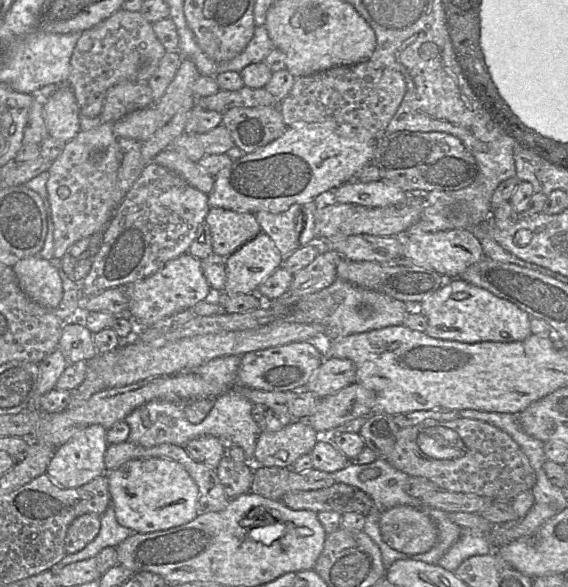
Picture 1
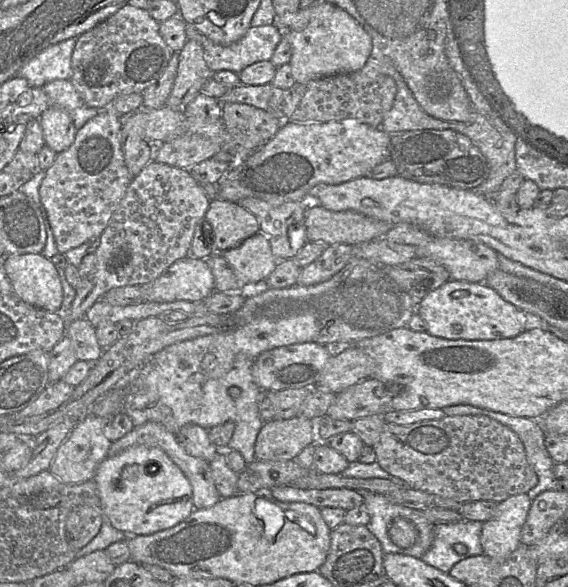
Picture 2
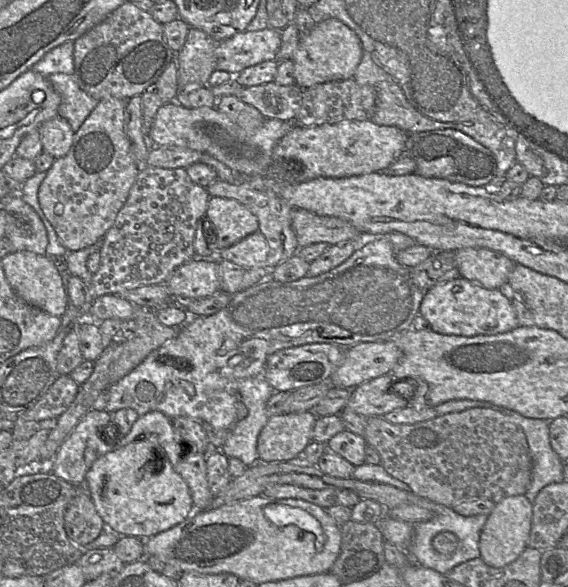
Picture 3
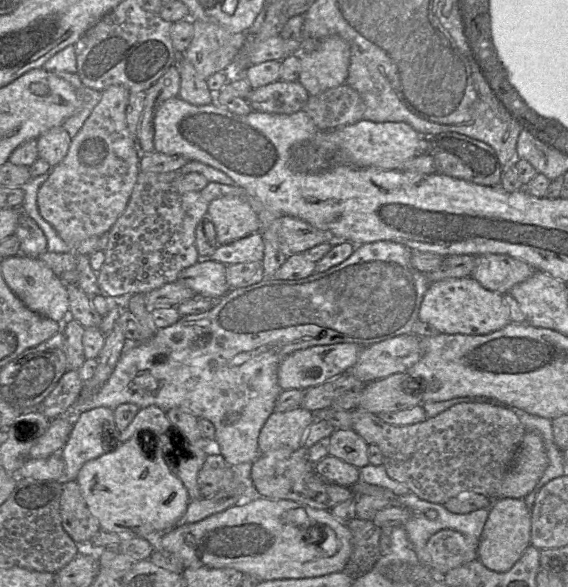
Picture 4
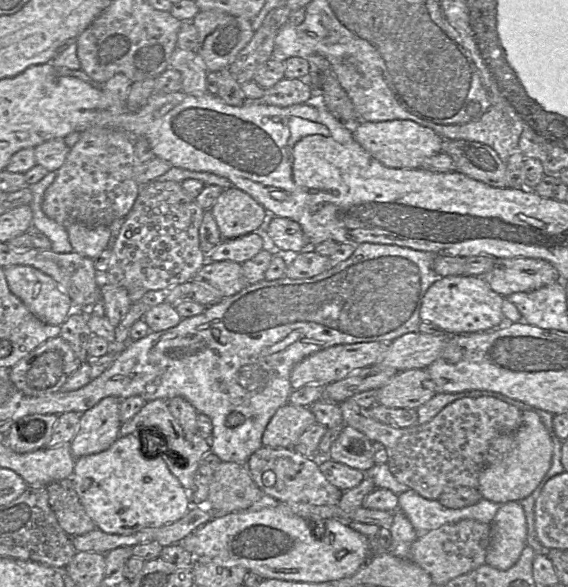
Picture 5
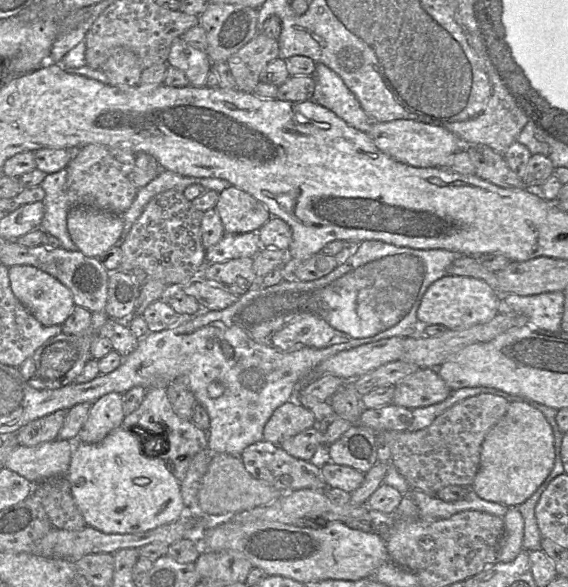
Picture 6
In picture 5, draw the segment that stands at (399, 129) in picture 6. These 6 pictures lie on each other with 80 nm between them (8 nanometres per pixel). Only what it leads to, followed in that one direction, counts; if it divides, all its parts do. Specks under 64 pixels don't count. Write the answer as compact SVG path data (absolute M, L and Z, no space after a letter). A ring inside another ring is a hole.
M411 120L359 121L352 127L354 139L374 158L390 168L421 168L424 161L442 151L442 139L432 129Z

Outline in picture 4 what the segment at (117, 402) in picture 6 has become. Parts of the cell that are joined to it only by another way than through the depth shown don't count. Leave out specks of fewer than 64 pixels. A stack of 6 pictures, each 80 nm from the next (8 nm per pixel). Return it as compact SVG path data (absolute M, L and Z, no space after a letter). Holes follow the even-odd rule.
M96 407L76 416L72 431L59 454L65 463L62 483L76 480L82 466L111 451L118 441L114 410Z

